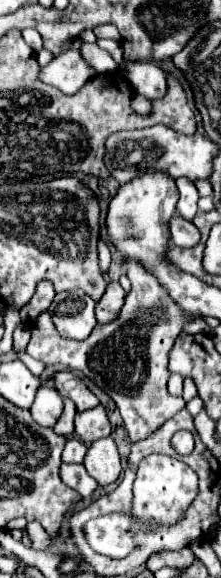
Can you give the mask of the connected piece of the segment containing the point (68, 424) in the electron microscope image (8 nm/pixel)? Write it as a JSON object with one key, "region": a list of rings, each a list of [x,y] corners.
{"region":[[[64,398],[64,410],[62,410],[62,416],[58,418],[58,422],[54,426],[54,432],[62,434],[62,436],[72,434],[74,432],[74,416],[76,416],[74,402],[70,402],[68,398]]]}

